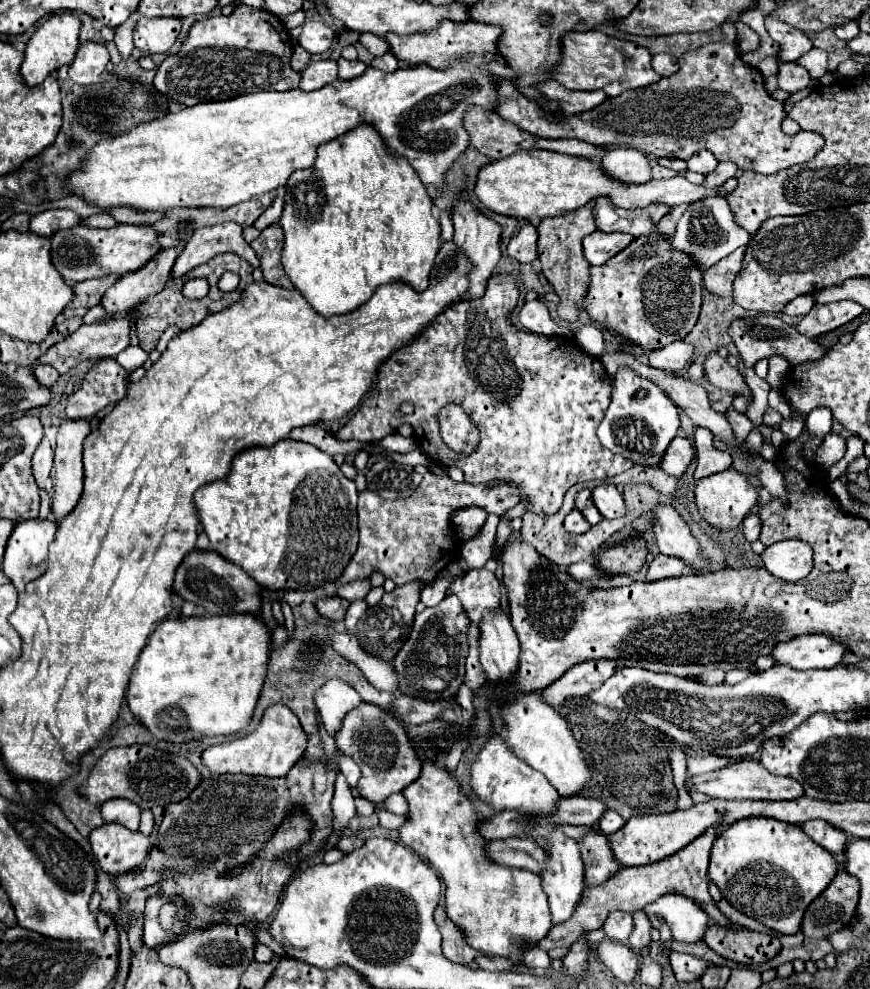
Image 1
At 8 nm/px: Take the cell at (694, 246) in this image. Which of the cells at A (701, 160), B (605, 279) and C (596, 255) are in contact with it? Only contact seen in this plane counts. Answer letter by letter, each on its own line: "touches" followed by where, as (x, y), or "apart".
A: apart
B: touches (685, 255)
C: apart

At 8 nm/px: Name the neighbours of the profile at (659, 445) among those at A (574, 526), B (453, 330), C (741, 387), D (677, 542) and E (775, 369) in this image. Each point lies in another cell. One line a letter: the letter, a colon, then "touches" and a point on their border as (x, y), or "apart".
A: apart
B: touches (598, 425)
C: apart
D: apart
E: apart

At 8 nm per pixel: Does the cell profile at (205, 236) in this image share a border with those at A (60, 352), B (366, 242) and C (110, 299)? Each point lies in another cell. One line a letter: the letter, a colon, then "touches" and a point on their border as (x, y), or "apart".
A: apart
B: apart
C: touches (177, 258)

